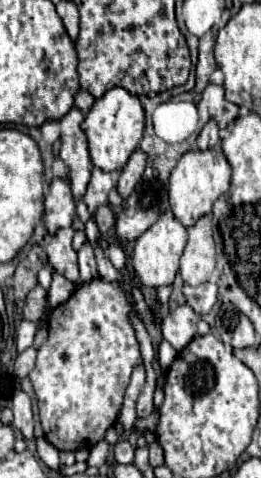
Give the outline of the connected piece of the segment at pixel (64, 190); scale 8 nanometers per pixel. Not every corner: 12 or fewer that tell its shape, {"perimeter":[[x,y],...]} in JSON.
{"perimeter":[[54,179],[44,201],[50,235],[76,215],[70,185]]}

